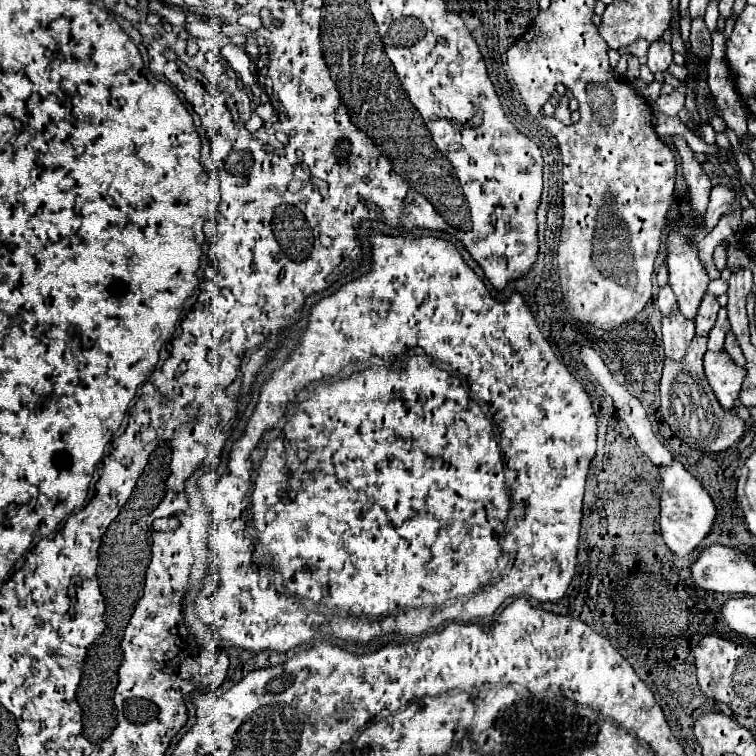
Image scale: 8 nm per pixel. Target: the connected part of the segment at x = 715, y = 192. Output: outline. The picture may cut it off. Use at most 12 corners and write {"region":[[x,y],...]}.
{"region":[[716,185],[704,215],[704,229],[712,231],[734,203],[734,189]]}

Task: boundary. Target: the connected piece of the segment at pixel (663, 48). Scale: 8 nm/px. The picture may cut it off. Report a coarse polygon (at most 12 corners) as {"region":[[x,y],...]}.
{"region":[[652,43],[648,67],[666,71],[672,63],[670,43]]}

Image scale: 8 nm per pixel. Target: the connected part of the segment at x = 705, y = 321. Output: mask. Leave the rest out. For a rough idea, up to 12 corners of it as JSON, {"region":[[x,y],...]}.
{"region":[[704,295],[696,323],[696,337],[710,333],[718,305],[714,295]]}

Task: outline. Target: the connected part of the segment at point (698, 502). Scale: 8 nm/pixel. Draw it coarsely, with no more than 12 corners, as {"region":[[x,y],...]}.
{"region":[[674,459],[662,477],[660,531],[678,557],[702,547],[716,507]]}

